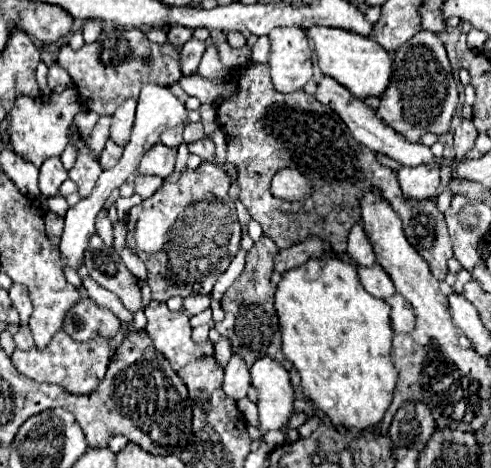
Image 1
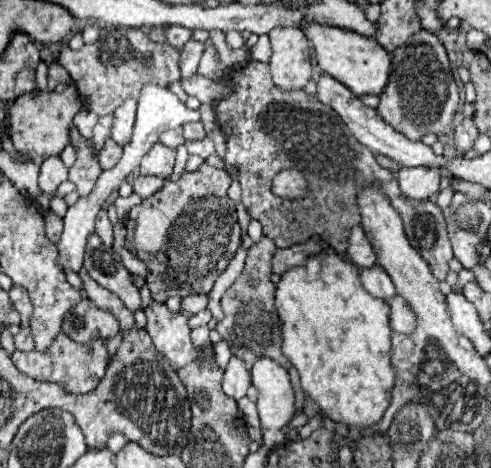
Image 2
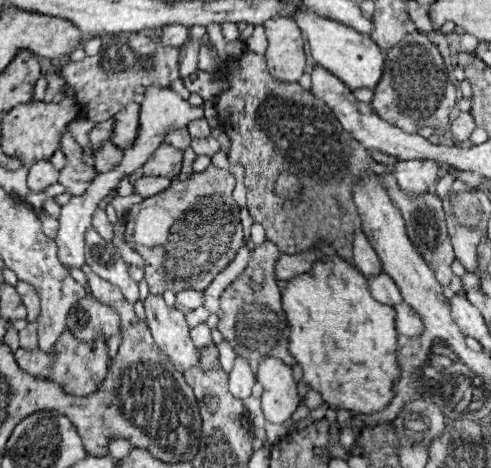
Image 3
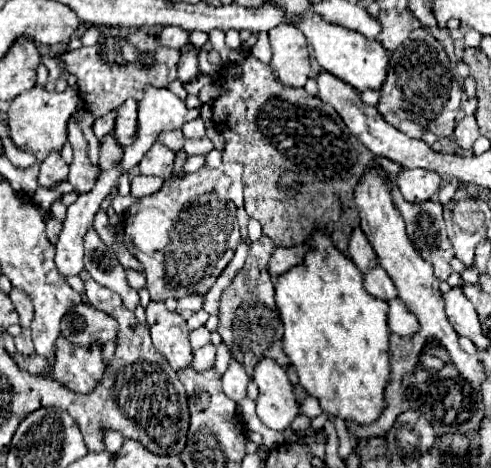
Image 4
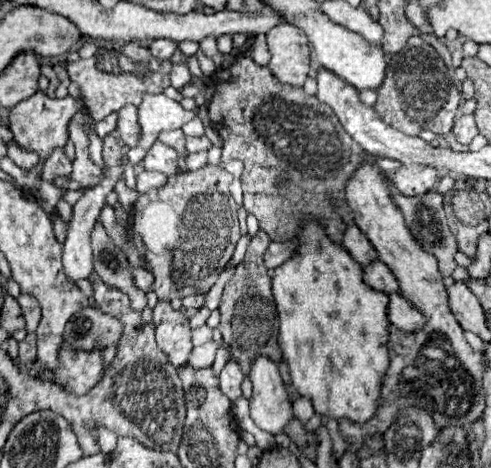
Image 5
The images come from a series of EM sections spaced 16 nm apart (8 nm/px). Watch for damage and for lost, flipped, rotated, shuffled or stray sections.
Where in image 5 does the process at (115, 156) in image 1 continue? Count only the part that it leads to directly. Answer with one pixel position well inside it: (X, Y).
(111, 148)

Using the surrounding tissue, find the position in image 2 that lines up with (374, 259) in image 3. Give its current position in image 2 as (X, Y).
(370, 253)

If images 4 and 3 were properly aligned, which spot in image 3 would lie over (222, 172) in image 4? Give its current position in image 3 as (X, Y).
(227, 173)

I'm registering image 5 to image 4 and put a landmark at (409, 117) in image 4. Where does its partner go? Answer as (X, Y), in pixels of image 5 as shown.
(406, 117)

